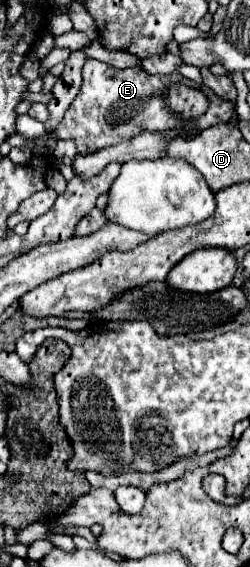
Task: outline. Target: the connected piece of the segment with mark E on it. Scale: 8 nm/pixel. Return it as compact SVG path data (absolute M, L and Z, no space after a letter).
M86 59L84 67L82 67L82 87L80 87L76 99L72 101L72 105L68 107L64 121L58 127L58 139L74 139L76 147L82 147L82 155L90 155L108 145L112 147L122 141L130 141L132 137L136 137L144 131L164 133L164 131L172 131L178 127L184 129L184 125L192 123L192 121L176 119L174 115L170 115L166 111L164 101L162 101L162 89L168 85L174 85L174 83L186 83L190 87L202 89L210 99L210 109L200 119L192 119L192 121L202 123L204 129L230 121L234 105L230 101L218 97L206 85L198 85L190 79L180 77L178 73L172 73L170 77L168 75L150 75L138 67L114 69L102 61Z

